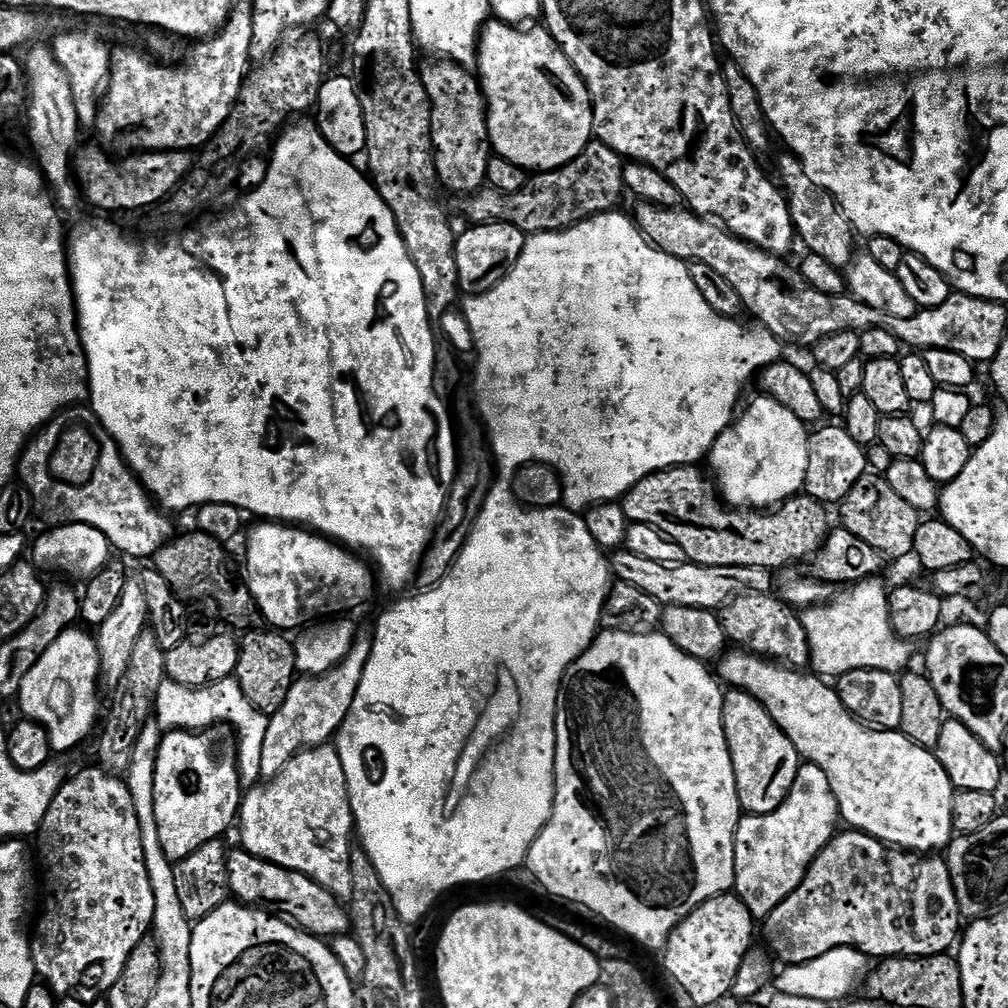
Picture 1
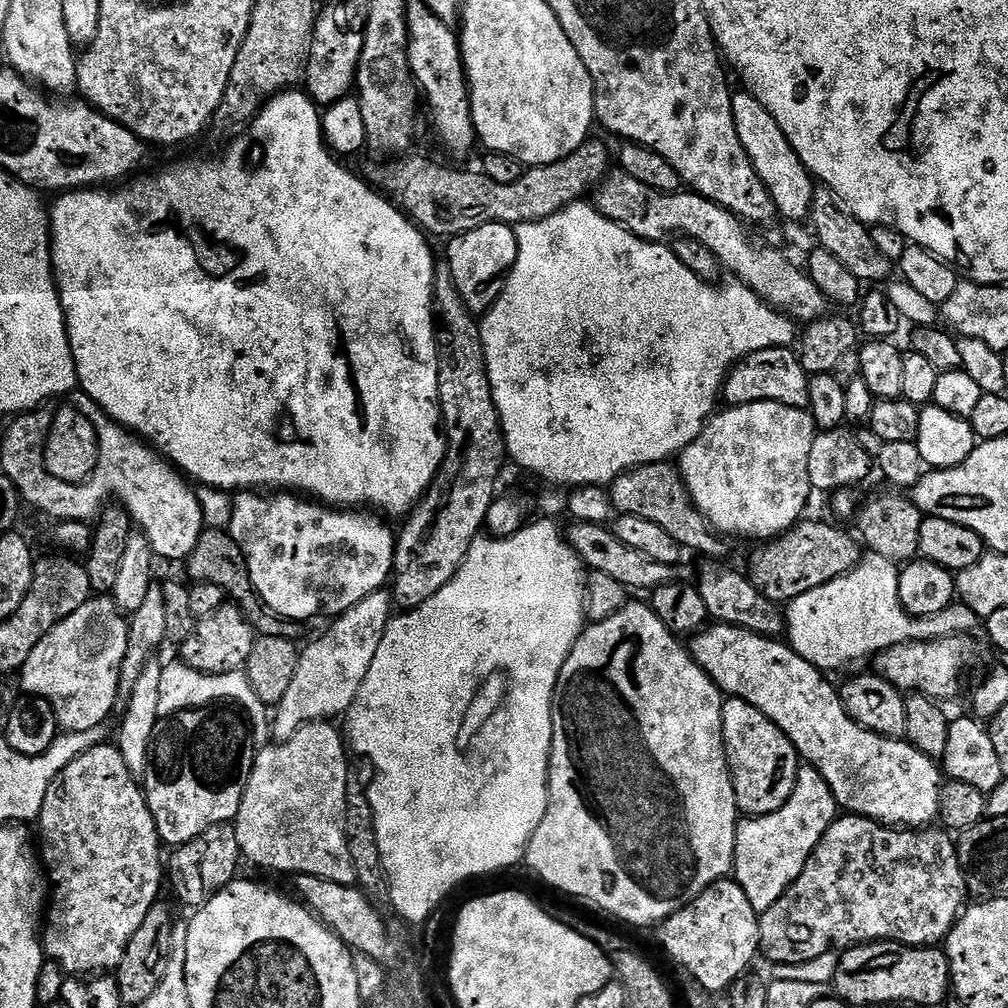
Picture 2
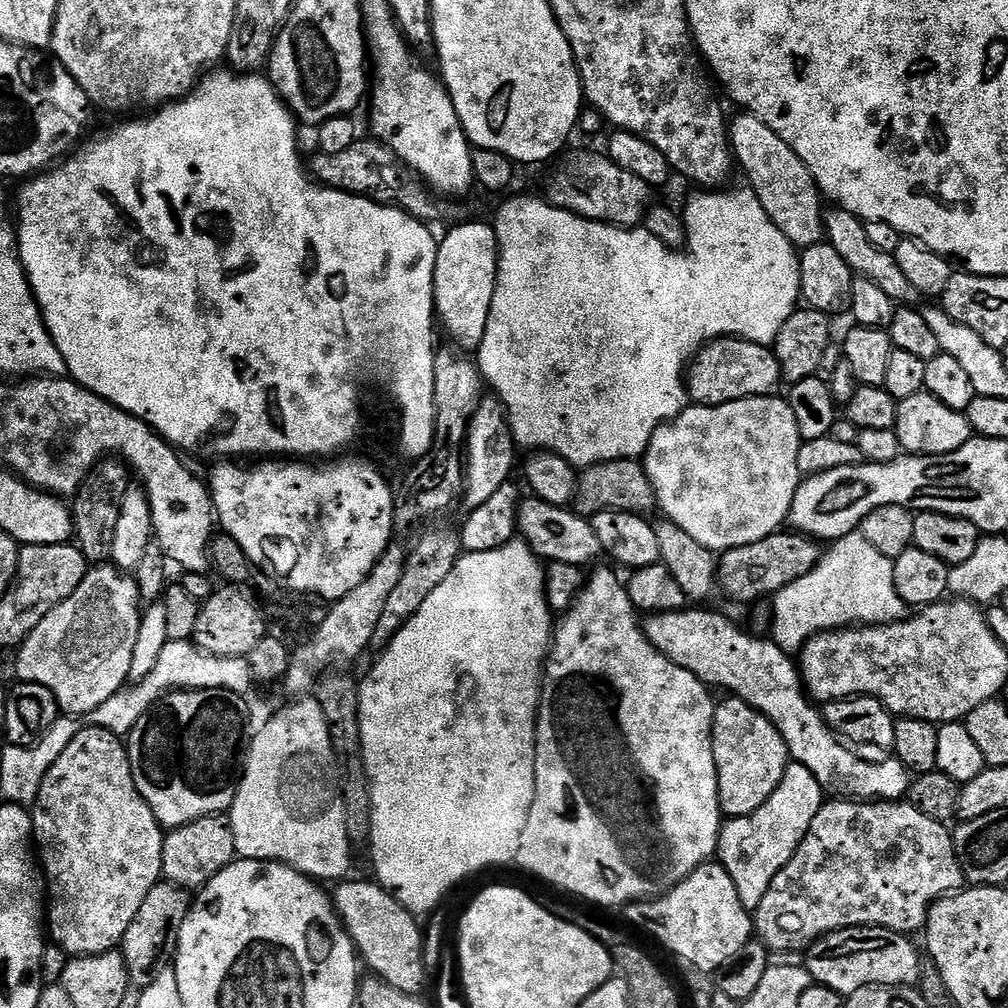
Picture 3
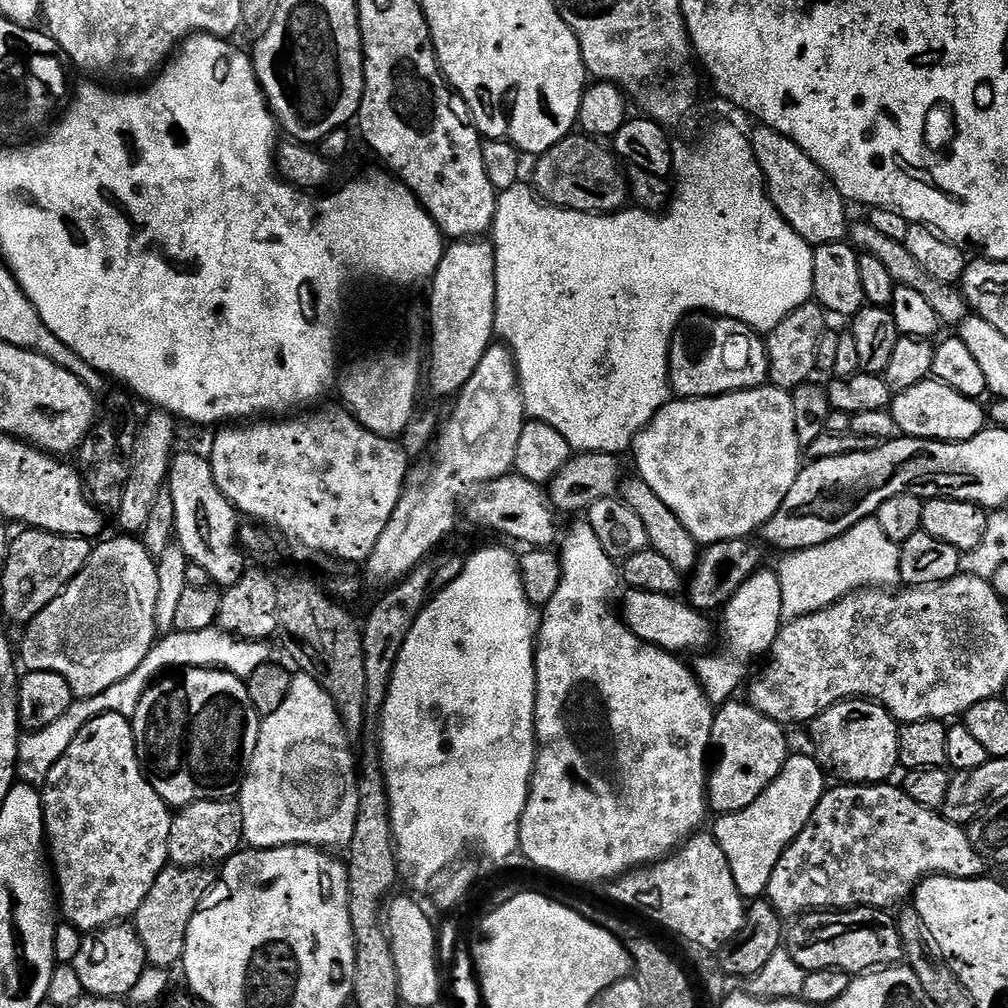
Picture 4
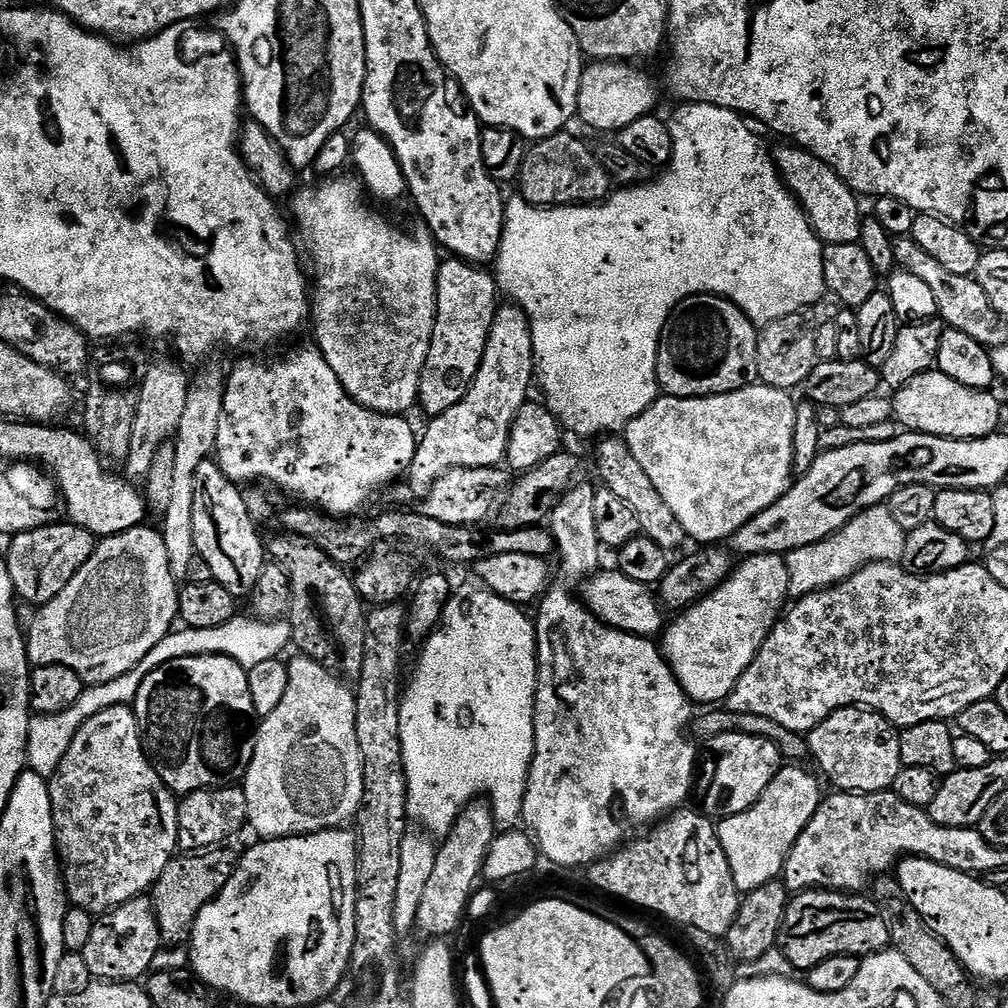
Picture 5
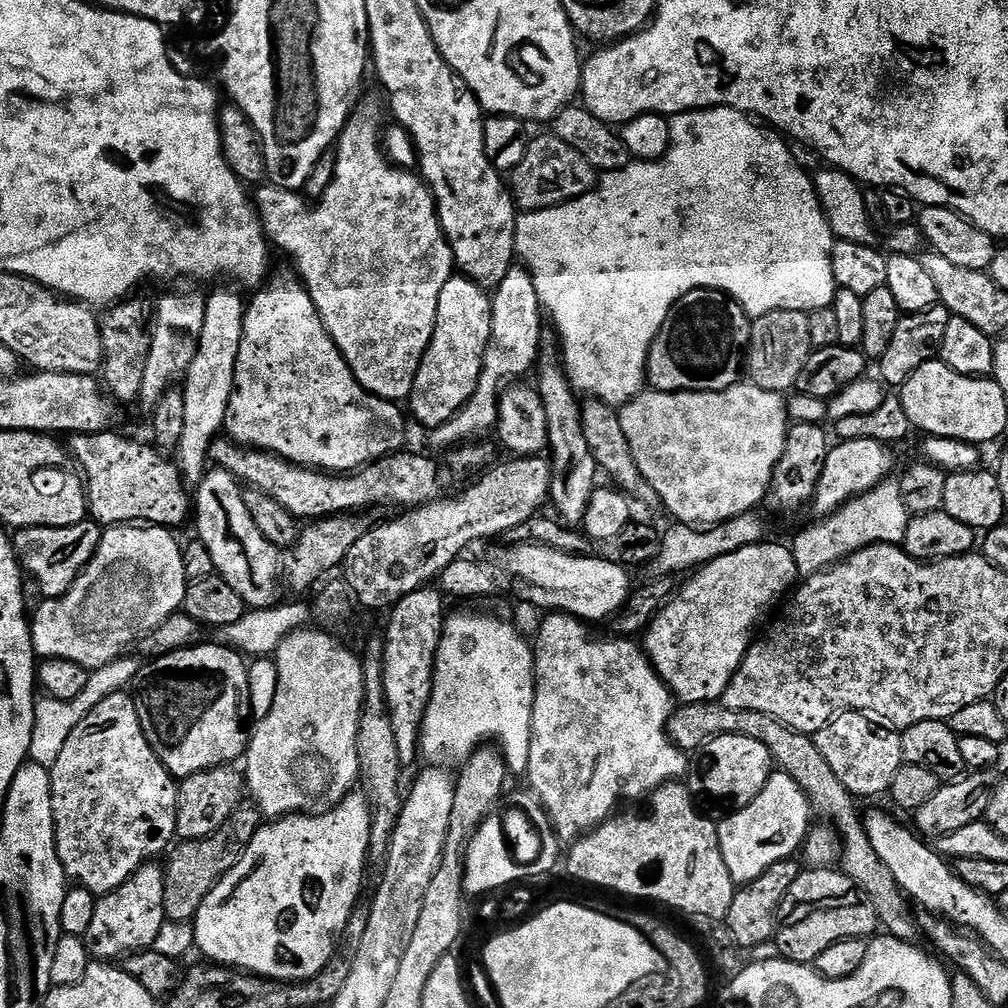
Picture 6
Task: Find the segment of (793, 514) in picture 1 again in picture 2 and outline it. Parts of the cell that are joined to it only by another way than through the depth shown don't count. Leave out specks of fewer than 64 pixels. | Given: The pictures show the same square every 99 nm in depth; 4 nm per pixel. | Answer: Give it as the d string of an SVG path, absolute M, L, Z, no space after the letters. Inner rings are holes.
M675 463L639 464L637 468L629 468L611 483L610 497L613 509L619 515L646 518L646 522L654 522L657 526L662 526L662 530L666 530L666 534L670 534L670 538L674 538L674 542L678 542L681 549L688 551L689 548L692 552L701 552L702 555L708 556L704 558L720 558L716 556L720 556L724 552L723 542L725 543L725 541L717 535L708 519L692 504L692 500L688 496L688 489L684 486L684 479L680 477L679 467Z

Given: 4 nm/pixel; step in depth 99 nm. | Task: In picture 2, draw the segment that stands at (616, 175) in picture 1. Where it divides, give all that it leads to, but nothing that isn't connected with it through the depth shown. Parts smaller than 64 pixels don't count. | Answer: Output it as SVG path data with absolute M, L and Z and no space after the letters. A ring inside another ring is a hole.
M595 138L585 140L582 146L578 146L578 150L574 150L558 162L529 167L518 178L518 182L509 184L494 182L494 178L484 175L480 170L459 172L456 168L447 168L444 164L435 164L424 156L416 155L405 154L399 158L389 159L387 162L376 162L380 164L368 164L364 168L363 175L373 189L379 190L397 208L407 213L425 233L433 237L434 235L444 236L443 238L461 236L470 230L478 230L478 226L487 224L519 226L526 222L538 222L542 218L550 218L566 206L583 201L610 171L608 148L602 141Z

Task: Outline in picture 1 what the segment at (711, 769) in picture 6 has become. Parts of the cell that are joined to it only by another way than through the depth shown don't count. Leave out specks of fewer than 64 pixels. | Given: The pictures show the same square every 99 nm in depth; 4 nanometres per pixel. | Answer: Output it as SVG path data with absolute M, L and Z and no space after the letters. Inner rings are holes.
M739 690L725 691L724 729L741 809L754 816L778 810L778 806L782 806L782 802L790 794L802 763L794 742L786 738L784 731L762 706L762 702L754 699L749 692Z

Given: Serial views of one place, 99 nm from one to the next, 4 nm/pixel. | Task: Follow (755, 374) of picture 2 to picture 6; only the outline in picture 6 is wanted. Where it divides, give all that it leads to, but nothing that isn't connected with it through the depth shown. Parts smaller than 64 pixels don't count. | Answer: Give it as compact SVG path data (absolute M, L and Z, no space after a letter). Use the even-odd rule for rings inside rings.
M698 288L676 303L648 351L647 383L657 392L721 392L741 383L752 320L723 290Z

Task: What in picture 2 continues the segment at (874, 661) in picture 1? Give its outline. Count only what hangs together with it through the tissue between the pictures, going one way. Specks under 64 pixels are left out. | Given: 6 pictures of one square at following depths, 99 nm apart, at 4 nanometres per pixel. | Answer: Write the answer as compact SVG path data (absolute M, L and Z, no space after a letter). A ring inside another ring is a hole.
M868 552L861 555L860 561L846 574L826 582L826 586L818 586L814 590L806 590L806 594L798 594L798 598L789 600L786 605L786 643L793 648L810 666L819 668L825 674L833 674L839 668L852 664L855 660L875 657L878 652L885 652L890 646L908 644L911 640L937 640L946 633L972 634L975 628L981 627L982 618L974 614L970 606L961 602L953 603L950 614L943 617L944 628L936 628L937 621L923 616L912 616L902 606L898 598L898 582L900 568L892 560L882 558L882 554Z

